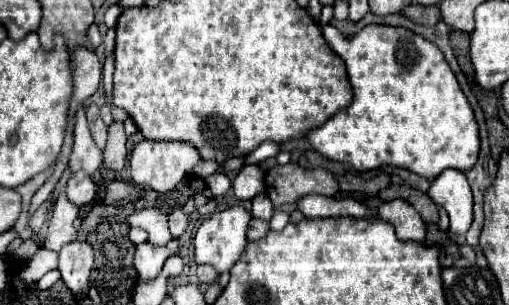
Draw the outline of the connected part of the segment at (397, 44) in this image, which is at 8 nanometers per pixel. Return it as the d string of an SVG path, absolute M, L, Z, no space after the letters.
M331 23L321 25L321 33L347 65L353 101L323 125L307 131L309 145L327 159L353 165L357 171L395 165L433 179L427 195L449 213L449 231L465 233L473 219L473 195L463 171L477 161L479 133L471 105L439 47L403 27L377 23L353 37L343 37Z

